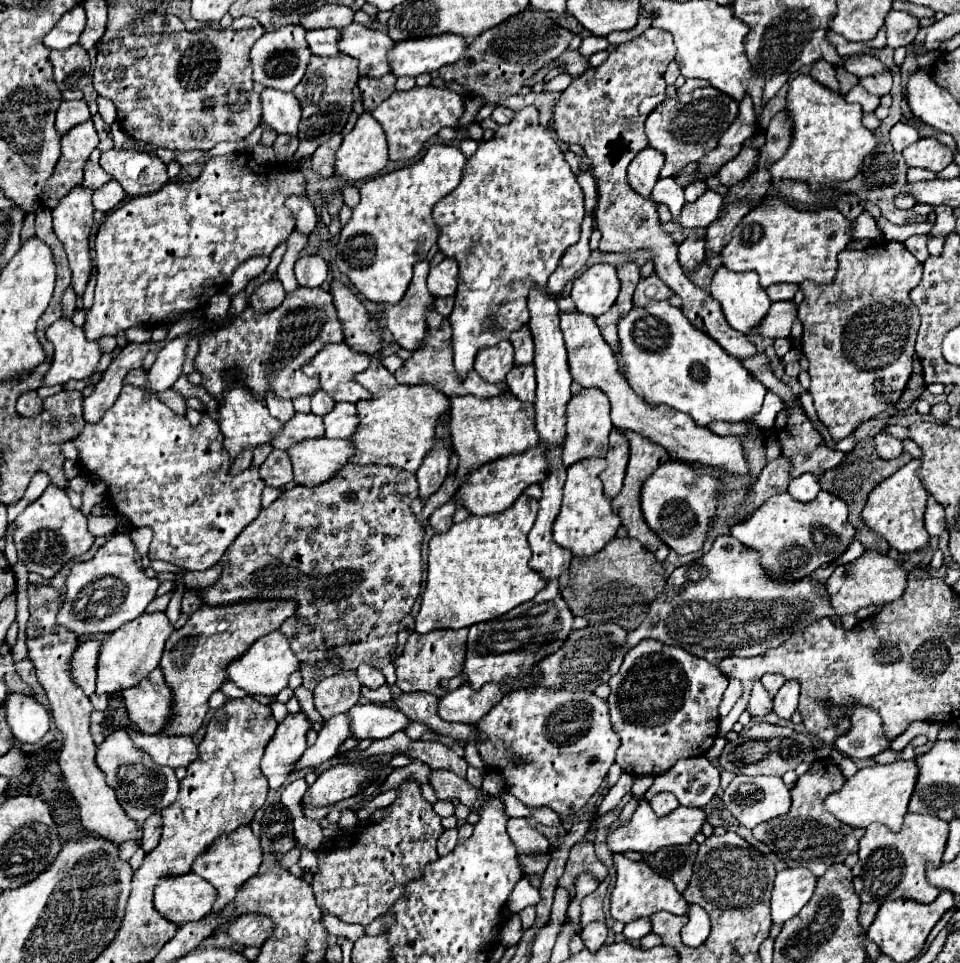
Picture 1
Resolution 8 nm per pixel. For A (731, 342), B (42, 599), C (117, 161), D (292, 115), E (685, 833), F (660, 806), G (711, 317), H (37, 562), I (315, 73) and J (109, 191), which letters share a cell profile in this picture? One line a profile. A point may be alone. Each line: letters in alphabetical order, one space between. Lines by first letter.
A G
B
C
D
E
F
H
I
J

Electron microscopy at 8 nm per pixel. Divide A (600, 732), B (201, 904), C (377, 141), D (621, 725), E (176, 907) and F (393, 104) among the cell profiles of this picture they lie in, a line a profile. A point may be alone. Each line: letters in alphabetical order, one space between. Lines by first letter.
A
B E
C
D
F

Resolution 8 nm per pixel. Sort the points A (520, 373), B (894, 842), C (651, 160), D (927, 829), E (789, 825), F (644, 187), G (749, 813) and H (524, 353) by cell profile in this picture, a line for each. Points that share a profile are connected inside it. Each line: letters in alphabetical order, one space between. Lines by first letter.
A
B D
C F
E
G
H

